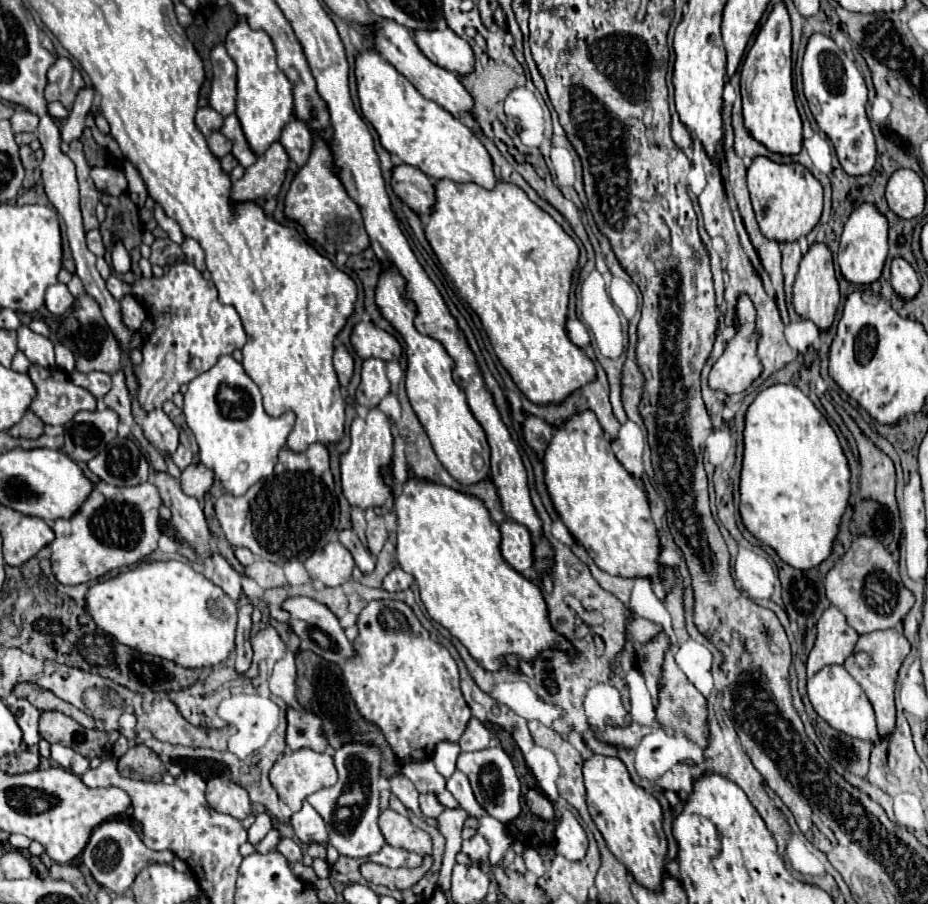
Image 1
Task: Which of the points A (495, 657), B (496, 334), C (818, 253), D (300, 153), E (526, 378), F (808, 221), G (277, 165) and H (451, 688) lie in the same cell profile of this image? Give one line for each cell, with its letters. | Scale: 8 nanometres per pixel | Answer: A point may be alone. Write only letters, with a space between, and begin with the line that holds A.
A
B E
C
D
F
G
H

